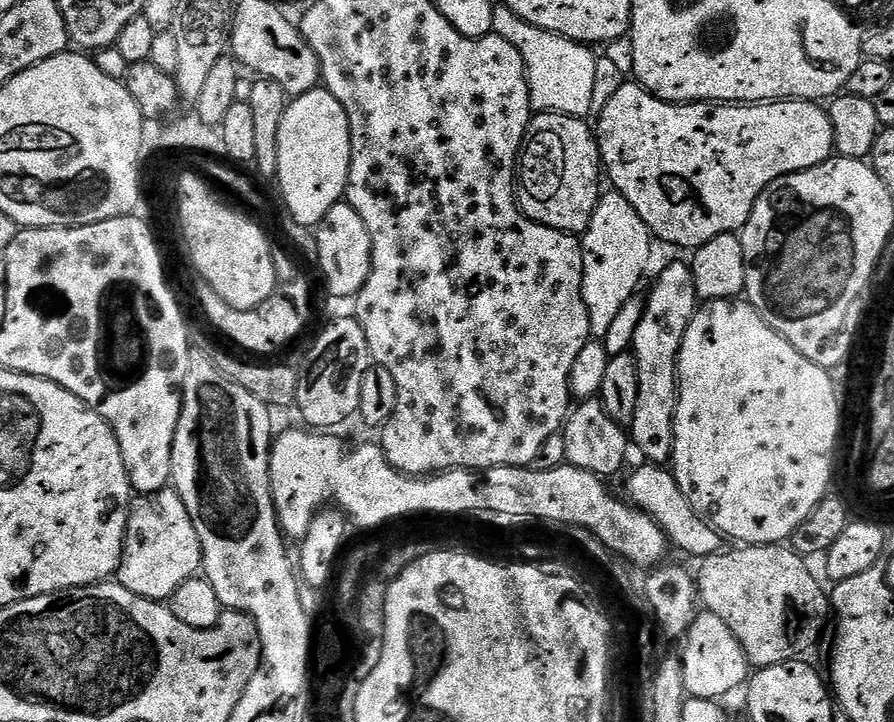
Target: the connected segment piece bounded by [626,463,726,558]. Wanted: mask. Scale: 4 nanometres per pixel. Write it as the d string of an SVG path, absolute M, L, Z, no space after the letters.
M645 463L643 467L628 480L626 496L632 507L645 512L663 530L673 549L681 548L686 555L696 556L695 558L713 556L722 551L726 544L725 537L693 510L671 471L667 467L649 463Z

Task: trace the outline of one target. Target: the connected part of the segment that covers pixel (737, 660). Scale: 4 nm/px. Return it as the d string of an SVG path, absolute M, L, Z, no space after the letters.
M704 610L692 621L692 627L683 637L684 649L680 652L678 667L684 678L684 690L689 697L719 701L735 688L743 689L750 676L750 665L738 638L730 634L726 622L713 612Z

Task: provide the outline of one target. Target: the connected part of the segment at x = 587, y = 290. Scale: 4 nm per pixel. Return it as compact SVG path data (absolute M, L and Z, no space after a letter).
M608 190L601 195L598 206L590 218L590 226L582 233L582 243L584 245L582 298L586 302L586 310L590 314L592 336L603 338L606 330L610 330L618 310L622 310L622 306L626 306L626 302L630 302L630 298L637 295L636 287L643 282L644 271L647 270L648 263L652 260L654 237L646 226L646 222L642 222L642 218L638 218L638 210L634 206L630 206L628 199L621 192Z

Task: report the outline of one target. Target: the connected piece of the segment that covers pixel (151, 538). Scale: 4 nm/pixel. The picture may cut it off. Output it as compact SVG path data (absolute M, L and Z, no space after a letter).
M175 488L137 495L128 514L124 553L116 569L118 583L147 600L168 602L178 586L193 579L201 568L198 530L194 530L194 522L190 522L190 514L186 514L186 506L182 506Z

